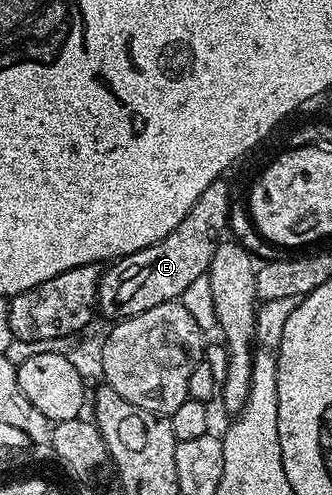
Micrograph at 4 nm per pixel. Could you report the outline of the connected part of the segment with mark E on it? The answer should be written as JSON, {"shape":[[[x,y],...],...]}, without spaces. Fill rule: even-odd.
{"shape":[[[225,178],[212,181],[208,189],[200,193],[184,221],[180,221],[168,237],[113,260],[101,272],[96,307],[101,314],[103,311],[107,320],[127,319],[136,313],[144,313],[144,309],[156,309],[161,303],[181,300],[184,289],[188,289],[196,277],[207,274],[213,254],[223,238],[222,230],[230,219],[230,187],[226,182]]]}

